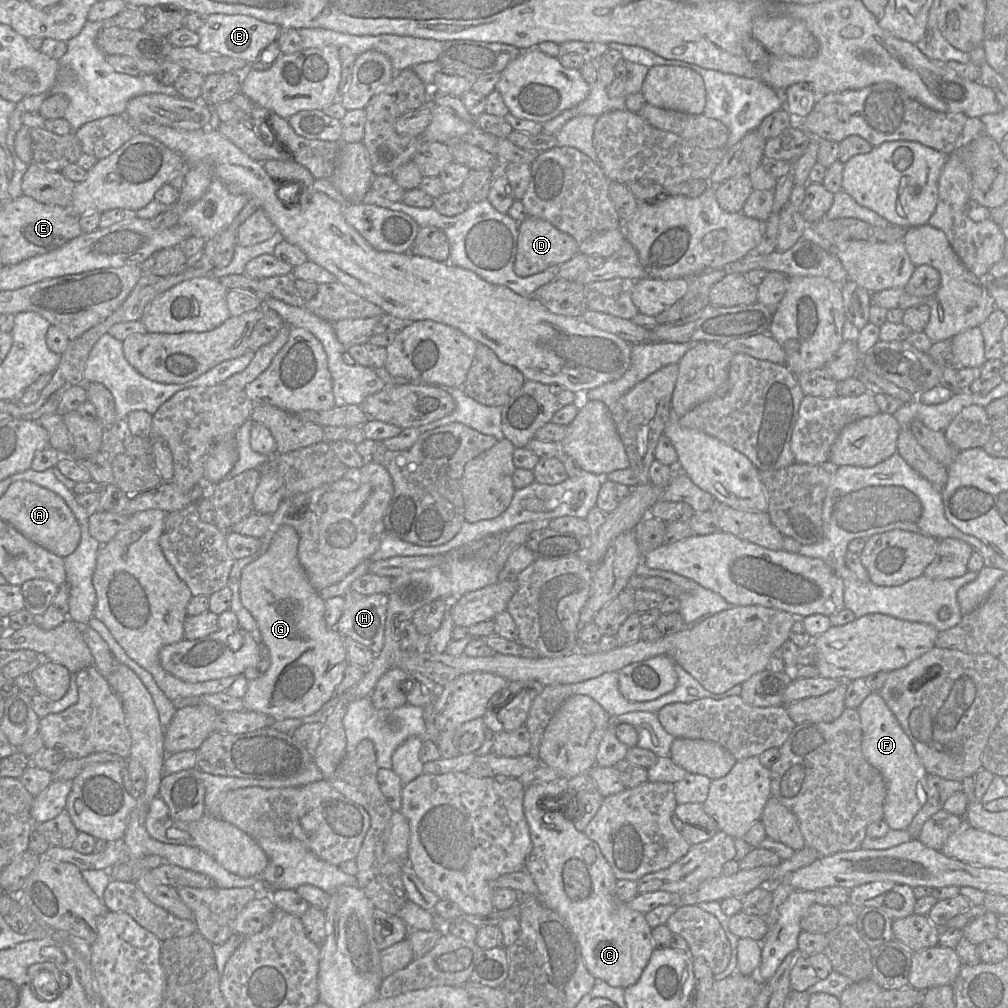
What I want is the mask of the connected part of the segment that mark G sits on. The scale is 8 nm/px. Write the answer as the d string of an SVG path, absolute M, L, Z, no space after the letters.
M282 525L272 538L271 544L267 551L256 561L248 564L242 569L240 578L240 599L243 606L251 613L257 623L257 637L259 641L265 644L270 652L270 666L266 672L258 678L249 682L248 690L243 699L245 710L259 712L272 717L275 721L281 721L289 718L302 719L319 712L335 695L336 687L341 683L346 667L349 665L347 652L344 644L344 637L336 628L328 627L325 618L325 601L320 597L318 591L312 586L303 567L298 559L299 535L295 528L290 525Z

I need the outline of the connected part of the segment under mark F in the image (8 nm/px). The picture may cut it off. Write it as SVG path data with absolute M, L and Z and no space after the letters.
M878 692L869 694L857 709L862 726L862 753L880 771L886 787L883 820L892 830L905 830L927 801L927 771L893 712Z

